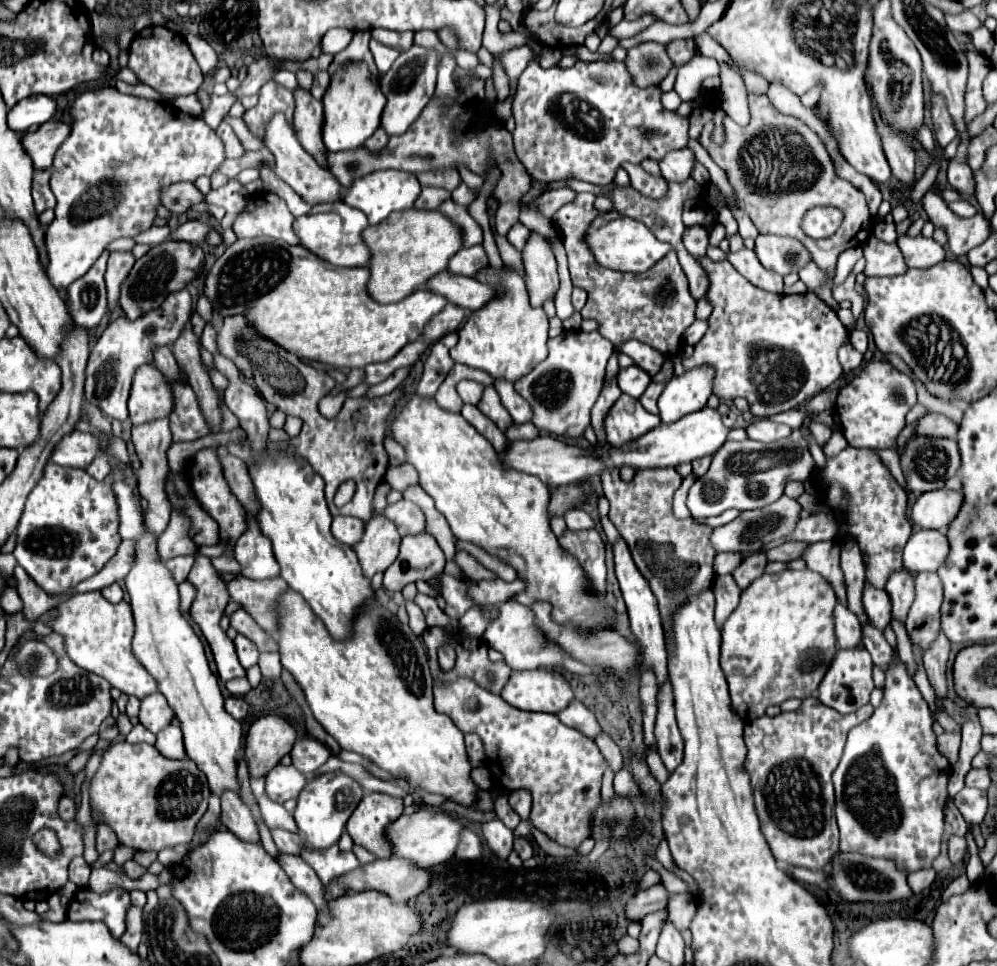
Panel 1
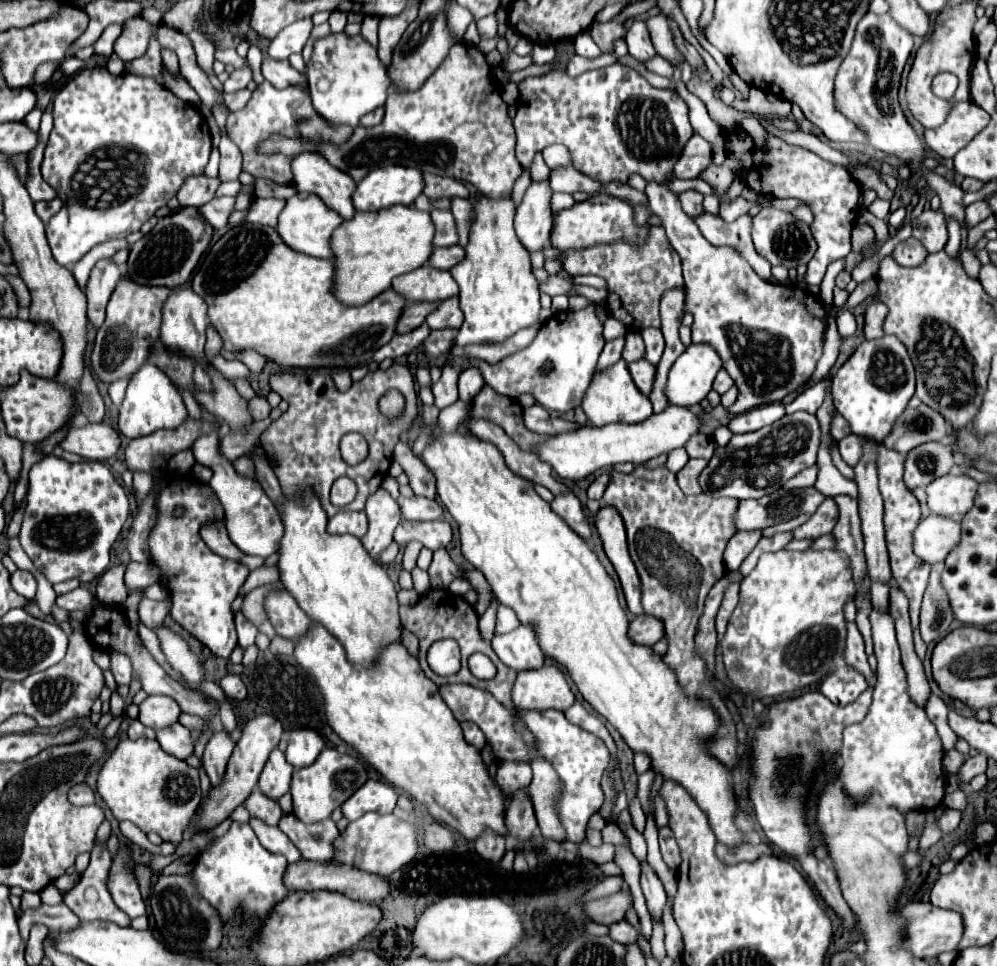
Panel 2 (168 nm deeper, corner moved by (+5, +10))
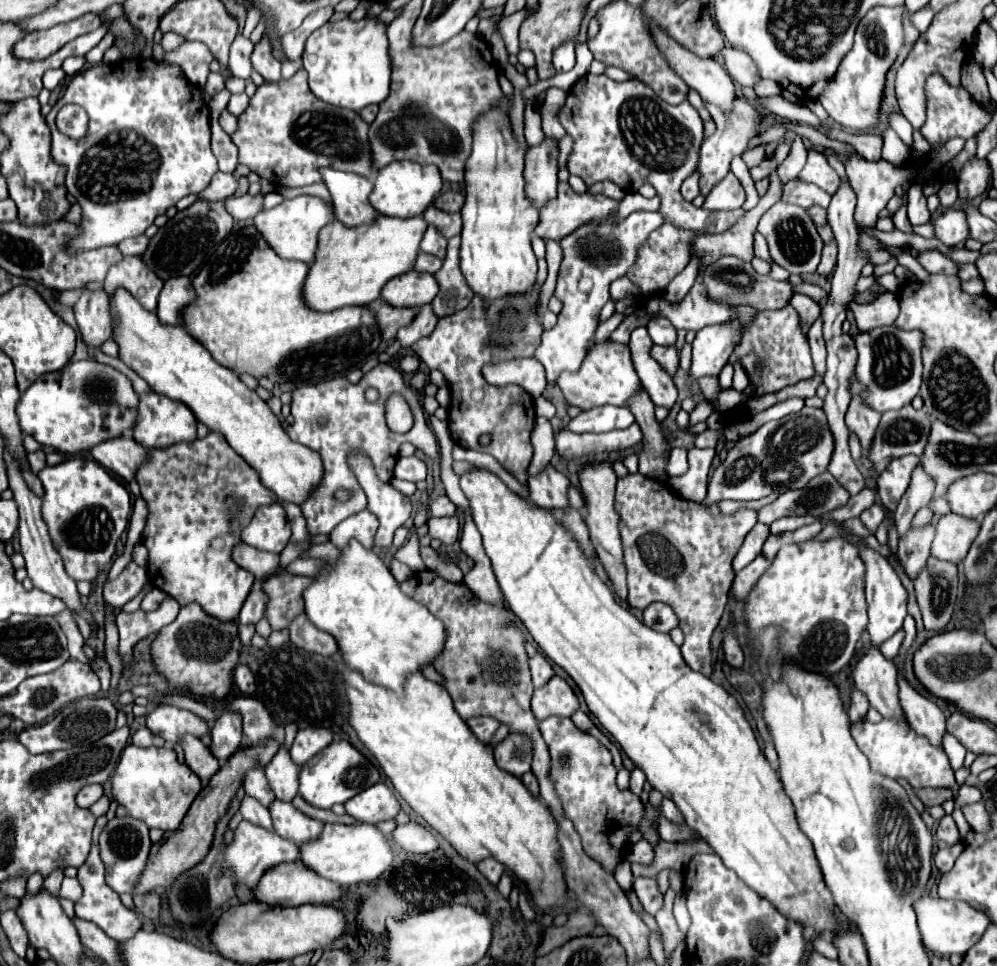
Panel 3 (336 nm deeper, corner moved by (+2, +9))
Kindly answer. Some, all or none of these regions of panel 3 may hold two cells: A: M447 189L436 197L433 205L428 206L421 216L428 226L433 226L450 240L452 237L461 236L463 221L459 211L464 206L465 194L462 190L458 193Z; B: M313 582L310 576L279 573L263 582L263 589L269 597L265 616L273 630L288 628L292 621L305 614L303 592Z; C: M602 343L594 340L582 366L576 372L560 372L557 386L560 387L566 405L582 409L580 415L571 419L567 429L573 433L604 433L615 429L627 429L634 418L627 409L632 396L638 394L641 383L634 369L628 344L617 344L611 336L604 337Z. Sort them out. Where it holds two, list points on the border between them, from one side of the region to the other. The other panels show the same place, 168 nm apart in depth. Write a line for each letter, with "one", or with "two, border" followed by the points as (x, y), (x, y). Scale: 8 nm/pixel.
A: two, border (433, 204), (435, 208), (458, 212)
B: one
C: two, border (626, 407), (606, 403), (582, 411)

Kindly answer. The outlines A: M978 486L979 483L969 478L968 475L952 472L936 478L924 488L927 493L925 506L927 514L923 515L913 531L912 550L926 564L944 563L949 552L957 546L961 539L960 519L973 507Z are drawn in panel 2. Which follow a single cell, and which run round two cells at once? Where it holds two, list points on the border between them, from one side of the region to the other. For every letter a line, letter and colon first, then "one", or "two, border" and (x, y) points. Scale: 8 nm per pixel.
A: two, border (927, 514), (945, 515), (959, 521)

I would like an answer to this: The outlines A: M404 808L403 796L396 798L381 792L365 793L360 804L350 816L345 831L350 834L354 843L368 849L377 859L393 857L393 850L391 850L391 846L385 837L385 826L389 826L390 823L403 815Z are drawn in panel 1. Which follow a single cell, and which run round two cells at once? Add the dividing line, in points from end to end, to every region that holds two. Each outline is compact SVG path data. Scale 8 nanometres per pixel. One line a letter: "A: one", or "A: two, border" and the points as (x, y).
A: one

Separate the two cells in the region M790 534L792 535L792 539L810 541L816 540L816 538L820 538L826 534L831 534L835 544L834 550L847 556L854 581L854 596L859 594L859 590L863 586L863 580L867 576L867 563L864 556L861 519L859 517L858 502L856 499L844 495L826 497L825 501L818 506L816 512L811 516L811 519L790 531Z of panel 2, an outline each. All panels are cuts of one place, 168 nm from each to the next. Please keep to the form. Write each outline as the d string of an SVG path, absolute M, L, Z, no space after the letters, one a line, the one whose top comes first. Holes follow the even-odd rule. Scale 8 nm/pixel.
M844 495L835 496L834 499L840 512L837 524L831 532L835 544L834 550L847 556L854 581L854 596L857 596L863 586L863 580L867 576L858 502L856 499Z
M826 497L809 521L790 531L792 539L813 541L826 534L831 534L833 527L837 524L839 514L834 497Z

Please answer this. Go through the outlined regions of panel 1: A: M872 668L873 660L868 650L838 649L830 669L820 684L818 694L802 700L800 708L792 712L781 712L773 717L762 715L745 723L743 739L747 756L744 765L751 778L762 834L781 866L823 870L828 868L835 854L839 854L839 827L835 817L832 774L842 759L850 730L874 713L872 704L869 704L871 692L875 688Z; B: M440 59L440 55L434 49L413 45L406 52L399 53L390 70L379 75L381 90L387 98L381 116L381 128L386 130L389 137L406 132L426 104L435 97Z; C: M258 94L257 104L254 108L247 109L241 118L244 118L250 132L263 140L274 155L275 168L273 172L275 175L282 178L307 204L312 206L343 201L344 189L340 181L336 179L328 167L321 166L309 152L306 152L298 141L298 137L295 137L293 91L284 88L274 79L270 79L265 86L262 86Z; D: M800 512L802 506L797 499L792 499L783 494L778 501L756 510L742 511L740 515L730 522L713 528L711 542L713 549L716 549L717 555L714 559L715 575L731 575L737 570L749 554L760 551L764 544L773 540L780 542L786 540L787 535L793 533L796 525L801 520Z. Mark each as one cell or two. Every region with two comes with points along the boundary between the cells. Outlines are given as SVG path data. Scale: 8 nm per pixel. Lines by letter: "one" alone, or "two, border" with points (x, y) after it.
A: two, border (816, 695), (823, 703), (842, 714), (854, 711), (868, 703)
B: one
C: two, border (292, 123), (288, 122), (279, 112), (276, 113), (265, 124), (263, 139)
D: two, border (717, 553), (719, 551), (736, 551), (745, 556)

